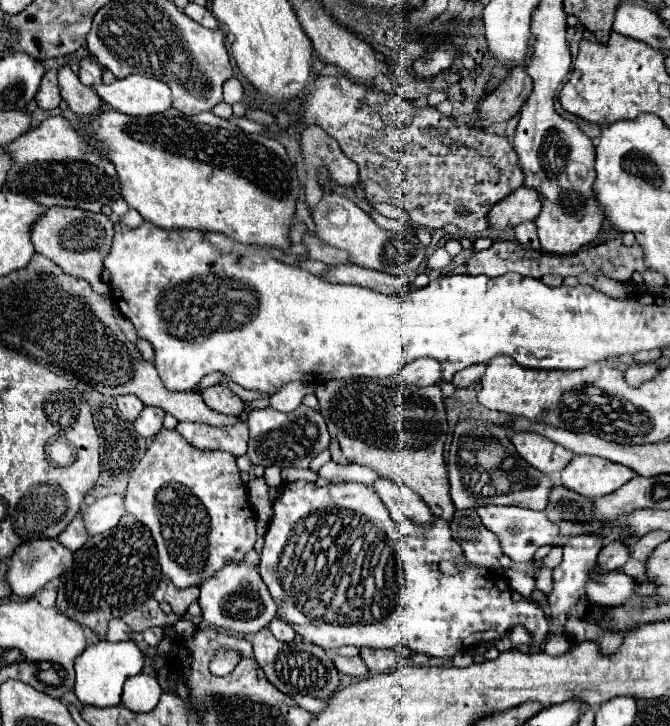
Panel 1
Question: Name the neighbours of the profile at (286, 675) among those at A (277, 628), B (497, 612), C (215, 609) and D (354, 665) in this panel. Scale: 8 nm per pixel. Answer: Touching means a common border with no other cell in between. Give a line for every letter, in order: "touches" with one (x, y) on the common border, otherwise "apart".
A: touches (278, 638)
B: touches (312, 642)
C: touches (256, 632)
D: touches (335, 665)

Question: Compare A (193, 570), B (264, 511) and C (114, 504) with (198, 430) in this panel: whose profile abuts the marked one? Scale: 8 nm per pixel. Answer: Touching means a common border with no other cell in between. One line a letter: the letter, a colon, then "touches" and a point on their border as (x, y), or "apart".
A: touches (203, 449)
B: apart
C: apart

